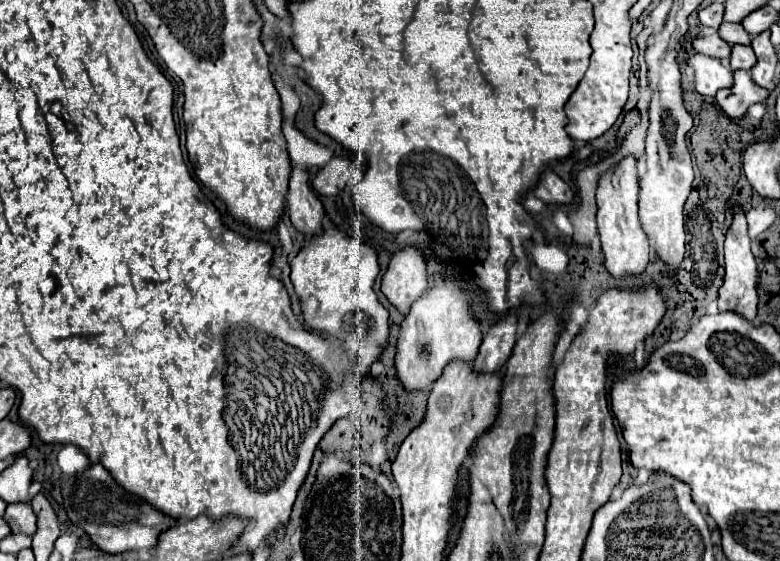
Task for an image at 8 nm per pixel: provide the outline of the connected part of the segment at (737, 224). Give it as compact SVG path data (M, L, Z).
M739 204L731 206L733 208L733 224L727 232L725 238L725 282L719 288L719 312L735 312L741 314L745 320L753 322L757 316L757 258L751 252L751 238L747 234L747 222L745 214Z

